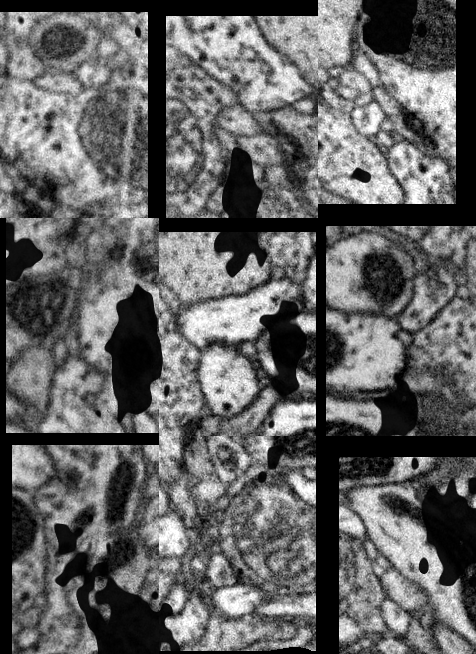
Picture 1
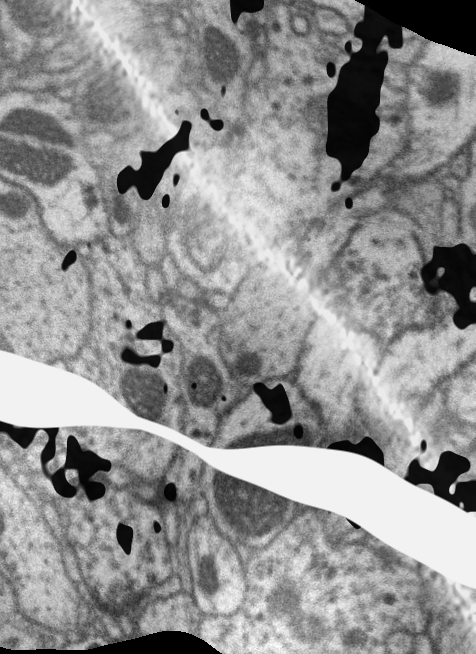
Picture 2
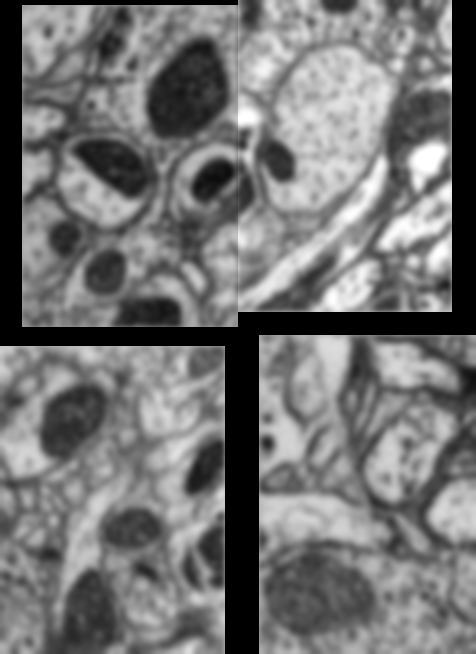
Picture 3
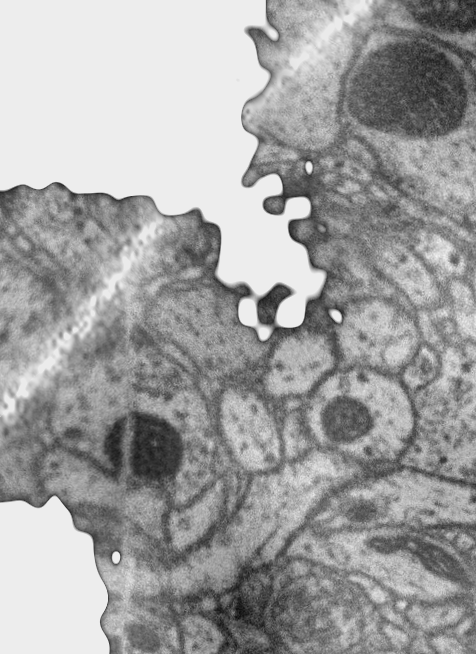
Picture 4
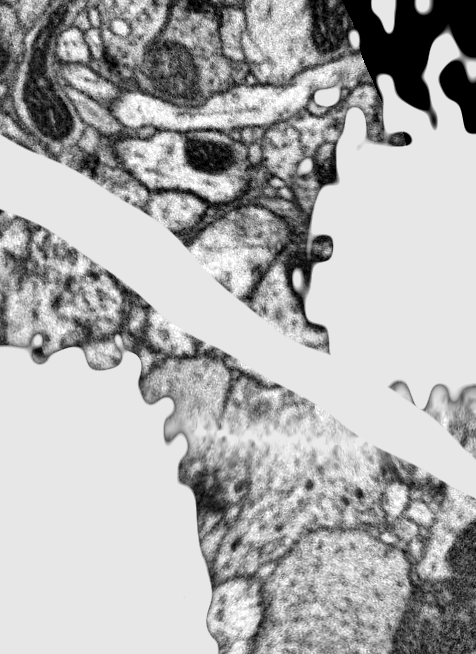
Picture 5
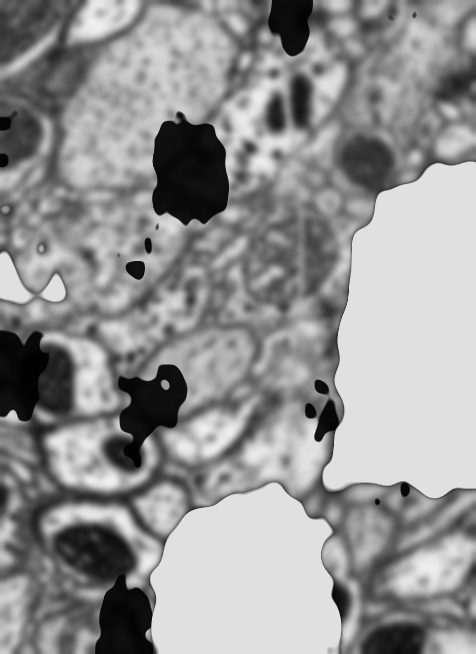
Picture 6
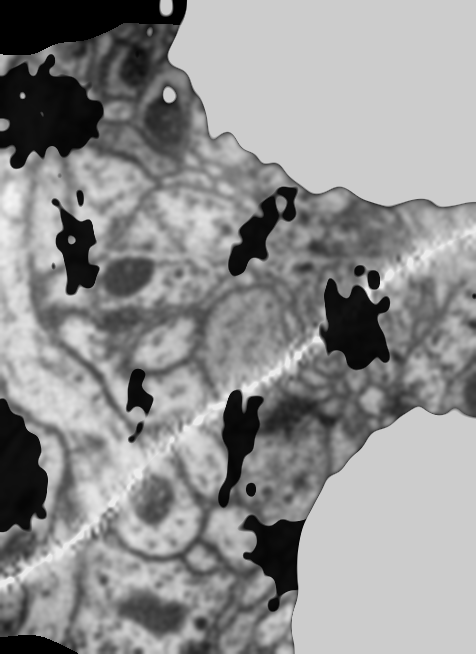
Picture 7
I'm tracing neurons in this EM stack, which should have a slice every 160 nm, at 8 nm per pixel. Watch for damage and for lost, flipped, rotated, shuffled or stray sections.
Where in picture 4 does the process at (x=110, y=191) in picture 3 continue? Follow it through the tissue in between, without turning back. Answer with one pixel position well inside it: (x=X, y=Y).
(x=377, y=335)

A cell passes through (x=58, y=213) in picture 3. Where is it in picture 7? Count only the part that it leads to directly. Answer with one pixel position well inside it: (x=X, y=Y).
(x=242, y=334)

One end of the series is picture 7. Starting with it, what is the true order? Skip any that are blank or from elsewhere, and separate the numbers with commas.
7, 4, 1, 6, 5, 2, 3

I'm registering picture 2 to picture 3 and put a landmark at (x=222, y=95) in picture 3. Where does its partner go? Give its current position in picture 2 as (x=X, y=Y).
(x=269, y=636)

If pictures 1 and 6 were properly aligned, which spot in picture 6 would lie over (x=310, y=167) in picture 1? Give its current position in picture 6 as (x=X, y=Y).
(x=122, y=259)

